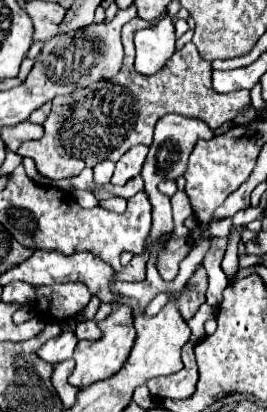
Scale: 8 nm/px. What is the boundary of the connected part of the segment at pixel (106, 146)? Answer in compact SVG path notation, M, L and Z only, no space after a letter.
M139 17L131 19L127 25L123 25L121 31L121 41L123 41L123 67L119 71L119 75L115 75L115 79L107 79L107 81L99 81L95 83L95 87L85 87L79 91L73 91L71 95L63 95L63 97L55 97L53 99L53 107L49 117L43 123L45 135L37 141L27 141L19 147L17 155L21 157L31 157L37 165L37 171L43 177L49 177L53 181L57 179L67 179L67 177L75 177L79 175L85 167L95 167L99 161L119 161L123 153L127 153L133 145L151 145L153 141L153 129L157 119L161 119L163 115L169 113L177 113L177 115L185 115L185 117L195 117L205 121L211 129L217 129L219 125L235 119L235 115L249 105L249 91L235 91L235 93L225 93L219 95L211 89L211 63L207 63L205 59L199 57L199 51L193 47L192 42L185 44L181 51L175 51L175 55L163 65L163 71L157 71L151 77L139 75L133 69L133 57L135 57L135 47L133 47L133 33L137 29L143 27L151 27L153 23L147 23Z

